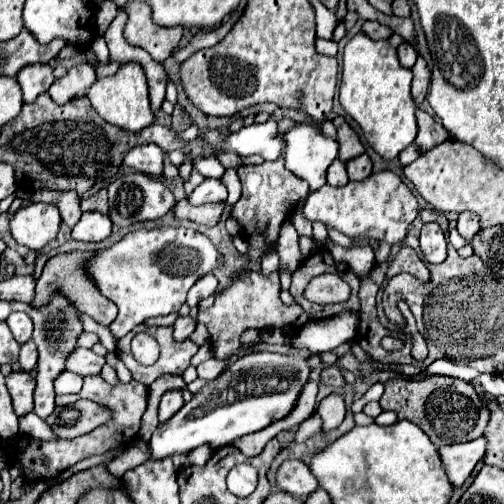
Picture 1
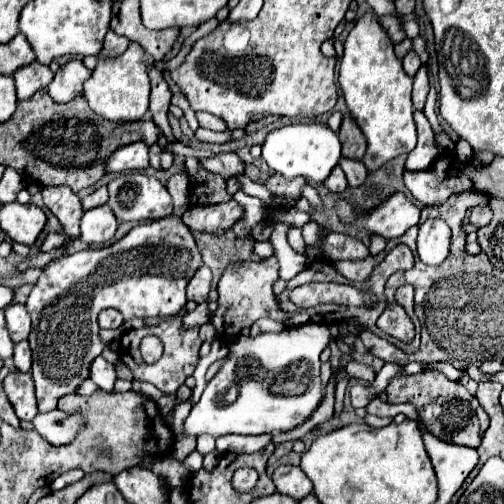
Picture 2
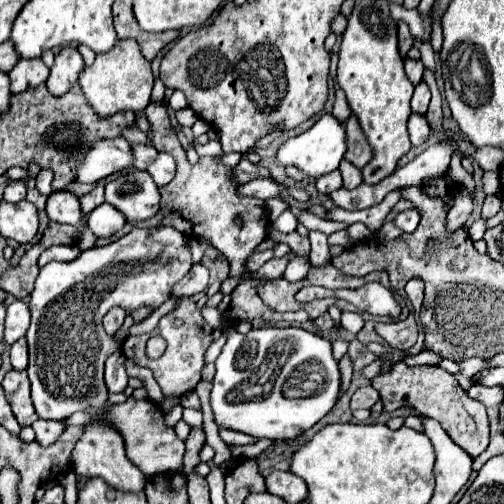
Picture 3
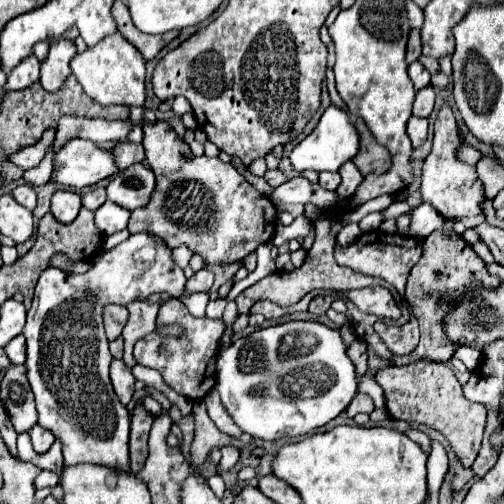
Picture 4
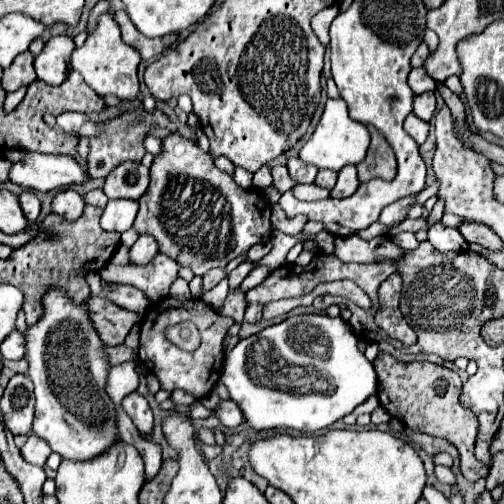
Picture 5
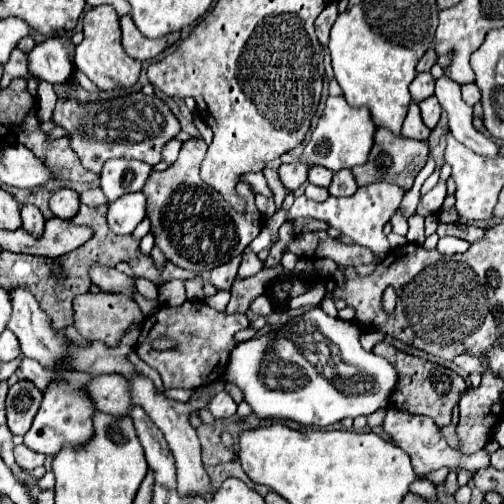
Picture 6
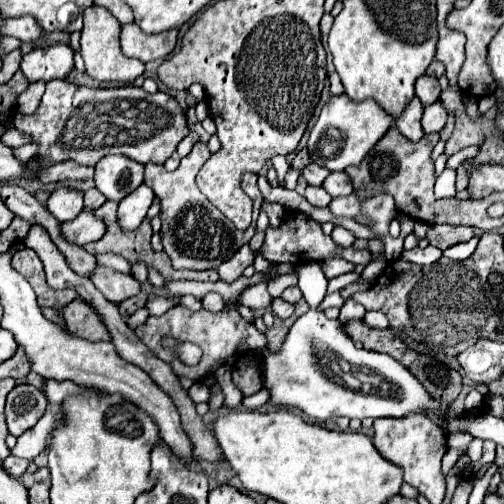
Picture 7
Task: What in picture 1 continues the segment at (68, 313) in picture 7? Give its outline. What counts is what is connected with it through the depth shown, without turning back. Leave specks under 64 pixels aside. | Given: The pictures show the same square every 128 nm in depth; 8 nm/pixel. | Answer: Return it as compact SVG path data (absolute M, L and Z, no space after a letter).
M70 252L70 254L58 254L54 258L48 260L48 264L44 266L44 272L42 276L38 278L36 282L36 298L32 302L32 306L35 308L43 308L50 301L52 290L56 286L60 286L64 290L64 294L84 312L88 314L90 318L94 318L98 324L112 324L116 320L116 314L118 314L118 308L116 304L112 304L110 300L104 300L104 296L100 296L100 292L96 292L94 284L90 280L86 280L86 274L84 274L84 260L88 258L90 254L88 252Z

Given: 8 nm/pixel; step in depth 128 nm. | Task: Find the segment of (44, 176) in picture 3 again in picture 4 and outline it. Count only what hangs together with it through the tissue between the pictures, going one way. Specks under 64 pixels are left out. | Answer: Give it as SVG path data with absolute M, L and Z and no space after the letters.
M78 114L64 115L58 124L54 139L54 156L67 142L76 139L86 139L97 143L104 141L126 142L128 132L134 125L130 119L106 121L100 118L86 118Z

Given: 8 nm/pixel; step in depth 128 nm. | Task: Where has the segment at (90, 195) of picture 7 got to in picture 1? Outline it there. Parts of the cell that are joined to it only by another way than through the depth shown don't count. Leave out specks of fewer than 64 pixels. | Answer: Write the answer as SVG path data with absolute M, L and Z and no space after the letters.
M102 188L100 192L96 192L94 196L82 200L82 210L88 212L88 210L98 210L102 214L108 212L108 194L106 194L106 188Z

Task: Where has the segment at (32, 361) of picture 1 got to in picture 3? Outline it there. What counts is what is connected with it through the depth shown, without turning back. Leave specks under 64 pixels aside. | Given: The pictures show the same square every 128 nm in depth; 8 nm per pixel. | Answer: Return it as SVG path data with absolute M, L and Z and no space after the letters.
M20 338L10 346L10 362L12 362L14 370L26 370L26 366L28 366L26 338Z

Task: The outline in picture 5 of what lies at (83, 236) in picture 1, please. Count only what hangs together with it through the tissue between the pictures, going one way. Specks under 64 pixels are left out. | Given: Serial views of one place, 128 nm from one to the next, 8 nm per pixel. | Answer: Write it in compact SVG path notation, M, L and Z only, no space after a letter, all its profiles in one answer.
M110 200L108 206L104 208L102 214L102 228L104 230L114 230L114 232L124 232L132 228L134 220L138 214L138 202L136 200Z

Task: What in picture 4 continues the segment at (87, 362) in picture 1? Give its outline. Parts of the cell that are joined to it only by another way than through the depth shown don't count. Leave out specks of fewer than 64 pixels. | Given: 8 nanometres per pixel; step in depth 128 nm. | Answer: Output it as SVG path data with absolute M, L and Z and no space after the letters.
M114 360L110 368L110 378L112 378L112 386L118 400L122 402L122 406L128 406L134 396L134 376L130 368L124 368L122 360Z

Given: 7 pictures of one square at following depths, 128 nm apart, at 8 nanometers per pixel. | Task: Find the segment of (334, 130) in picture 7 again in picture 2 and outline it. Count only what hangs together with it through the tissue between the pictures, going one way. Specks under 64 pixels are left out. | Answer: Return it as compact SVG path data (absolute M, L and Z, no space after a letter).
M320 122L290 124L290 126L274 130L266 136L266 142L262 146L262 158L274 172L278 172L286 178L302 176L308 182L320 184L330 176L332 168L340 160L340 140L338 140L336 132L332 132L328 128L328 124L320 124Z

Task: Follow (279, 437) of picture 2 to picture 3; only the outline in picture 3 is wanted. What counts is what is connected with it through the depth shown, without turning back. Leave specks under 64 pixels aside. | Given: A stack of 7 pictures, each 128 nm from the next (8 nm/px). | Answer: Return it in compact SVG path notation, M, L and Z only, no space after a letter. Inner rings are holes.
M346 354L346 356L340 360L340 395L342 395L345 390L348 390L348 386L350 386L350 382L352 382L352 372L354 372L354 368L352 368L352 360L350 360L350 356ZM262 438L262 440L256 440L256 442L250 444L250 446L232 446L230 452L232 452L232 456L236 456L236 460L240 460L240 458L254 458L254 456L258 456L262 450L266 450L270 444L272 444L270 440Z

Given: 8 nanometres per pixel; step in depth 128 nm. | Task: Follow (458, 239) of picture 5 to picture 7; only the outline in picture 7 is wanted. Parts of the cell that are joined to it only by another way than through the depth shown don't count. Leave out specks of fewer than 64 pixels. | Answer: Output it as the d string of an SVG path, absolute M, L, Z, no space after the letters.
M474 236L472 240L468 240L464 244L456 244L456 246L448 248L448 250L444 250L444 256L450 258L450 260L456 260L456 262L462 262L462 260L466 260L466 258L472 256L472 252L476 250L476 246L478 246L478 236Z

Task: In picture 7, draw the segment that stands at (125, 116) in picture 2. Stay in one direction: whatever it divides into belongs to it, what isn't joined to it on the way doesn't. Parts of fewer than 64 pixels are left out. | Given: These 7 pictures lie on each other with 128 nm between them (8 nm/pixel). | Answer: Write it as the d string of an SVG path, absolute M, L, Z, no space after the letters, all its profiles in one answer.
M90 6L84 10L84 28L80 40L80 54L86 64L86 72L100 82L124 82L132 84L142 72L144 64L136 58L126 58L120 52L120 22L106 12L106 8Z

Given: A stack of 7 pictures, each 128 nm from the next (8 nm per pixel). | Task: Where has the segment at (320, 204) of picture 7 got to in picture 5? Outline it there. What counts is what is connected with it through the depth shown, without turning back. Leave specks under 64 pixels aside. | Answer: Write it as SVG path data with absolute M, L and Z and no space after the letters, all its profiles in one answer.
M298 184L298 186L294 186L292 192L296 194L296 198L310 200L310 202L312 200L324 200L324 198L328 198L328 190L316 186L316 184Z

